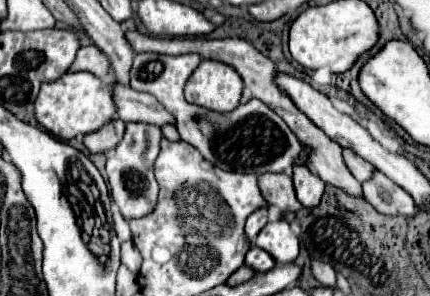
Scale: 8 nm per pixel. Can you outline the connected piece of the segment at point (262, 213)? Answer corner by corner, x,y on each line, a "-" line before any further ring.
257,210
257,212
253,212
253,214
247,218
245,236
247,236
247,240
249,240
251,244
255,242
259,230
261,230
265,224
267,224
267,210

